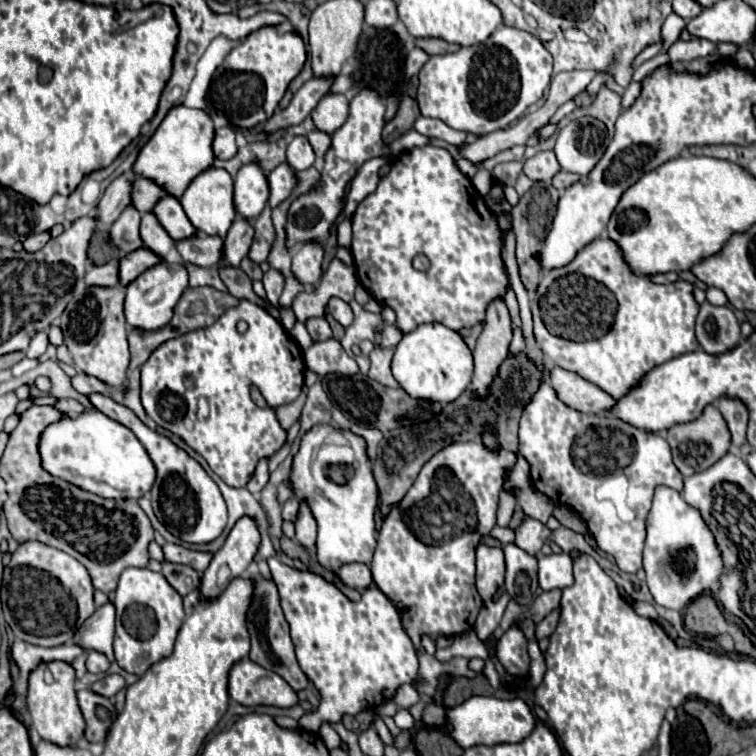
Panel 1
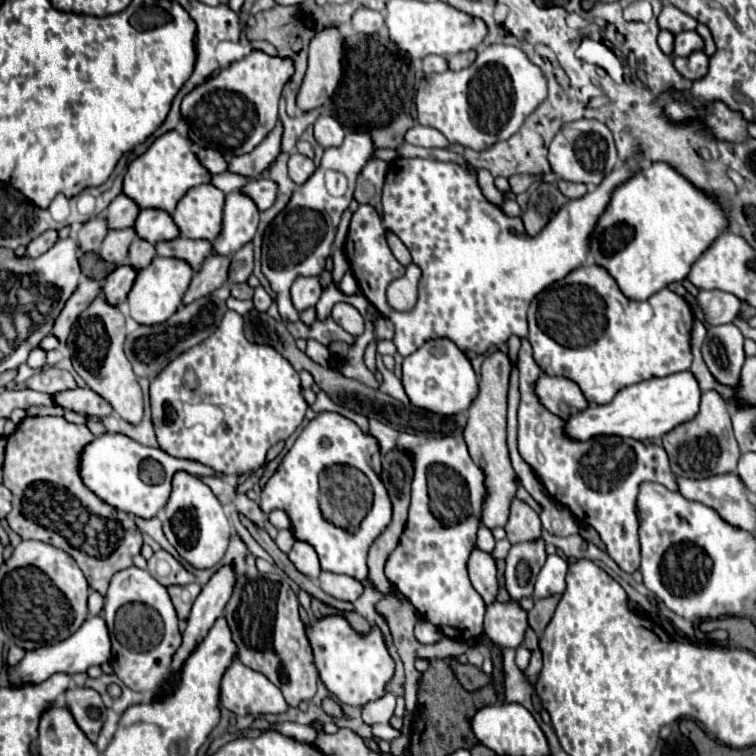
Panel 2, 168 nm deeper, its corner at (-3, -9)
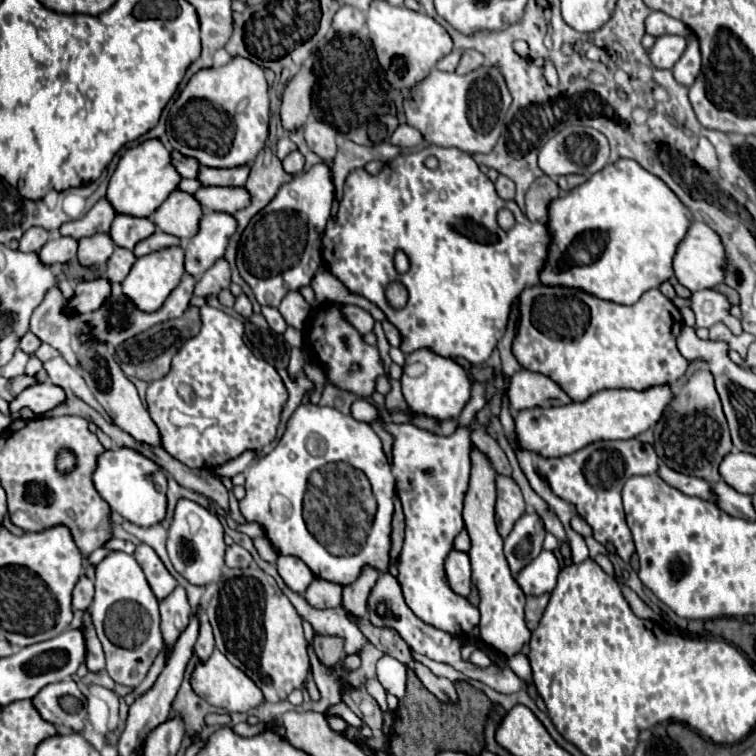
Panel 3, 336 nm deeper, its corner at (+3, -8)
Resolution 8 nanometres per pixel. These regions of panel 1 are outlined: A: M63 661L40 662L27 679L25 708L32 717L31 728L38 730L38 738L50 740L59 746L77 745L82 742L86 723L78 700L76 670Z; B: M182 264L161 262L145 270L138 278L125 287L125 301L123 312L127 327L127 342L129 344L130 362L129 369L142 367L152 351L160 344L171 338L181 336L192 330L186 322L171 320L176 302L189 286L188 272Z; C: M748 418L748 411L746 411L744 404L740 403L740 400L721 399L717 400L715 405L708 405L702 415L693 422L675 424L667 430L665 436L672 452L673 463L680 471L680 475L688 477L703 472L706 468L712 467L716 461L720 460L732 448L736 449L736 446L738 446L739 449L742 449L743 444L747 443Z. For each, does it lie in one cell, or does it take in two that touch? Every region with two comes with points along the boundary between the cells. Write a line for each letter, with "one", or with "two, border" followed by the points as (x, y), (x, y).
A: one
B: two, border (169, 320), (167, 324), (153, 331), (128, 326)
C: two, border (715, 405), (714, 407), (719, 412), (729, 431), (732, 447)

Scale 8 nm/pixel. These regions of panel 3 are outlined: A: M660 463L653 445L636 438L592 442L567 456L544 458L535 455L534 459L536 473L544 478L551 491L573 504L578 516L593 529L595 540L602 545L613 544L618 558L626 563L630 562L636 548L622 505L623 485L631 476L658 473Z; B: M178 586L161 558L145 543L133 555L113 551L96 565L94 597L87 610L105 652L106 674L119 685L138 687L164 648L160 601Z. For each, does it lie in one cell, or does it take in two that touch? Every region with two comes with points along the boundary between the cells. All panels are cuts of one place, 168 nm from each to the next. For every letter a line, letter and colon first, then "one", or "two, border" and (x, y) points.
A: one
B: two, border (133, 555), (150, 589), (159, 601)

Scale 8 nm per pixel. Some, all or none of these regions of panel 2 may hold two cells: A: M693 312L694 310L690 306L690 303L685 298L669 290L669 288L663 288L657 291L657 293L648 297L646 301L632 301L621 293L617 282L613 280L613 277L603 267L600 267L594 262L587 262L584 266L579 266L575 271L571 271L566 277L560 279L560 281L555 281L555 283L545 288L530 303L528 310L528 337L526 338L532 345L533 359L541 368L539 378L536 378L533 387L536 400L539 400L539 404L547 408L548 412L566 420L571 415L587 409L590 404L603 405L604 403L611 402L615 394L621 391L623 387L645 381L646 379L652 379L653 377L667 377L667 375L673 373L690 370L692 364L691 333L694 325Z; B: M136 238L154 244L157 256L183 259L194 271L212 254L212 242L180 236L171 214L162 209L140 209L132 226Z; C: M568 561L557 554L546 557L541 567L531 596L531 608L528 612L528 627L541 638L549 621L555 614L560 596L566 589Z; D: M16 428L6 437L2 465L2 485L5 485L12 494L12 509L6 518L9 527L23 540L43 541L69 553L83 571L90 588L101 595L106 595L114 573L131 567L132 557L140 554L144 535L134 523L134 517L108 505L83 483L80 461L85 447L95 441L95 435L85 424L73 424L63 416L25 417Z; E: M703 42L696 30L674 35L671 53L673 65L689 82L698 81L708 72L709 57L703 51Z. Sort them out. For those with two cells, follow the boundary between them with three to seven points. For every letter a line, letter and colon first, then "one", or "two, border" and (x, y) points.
A: two, border (541, 372), (569, 378), (577, 385), (582, 395), (590, 403)
B: two, border (180, 236), (166, 240), (153, 243)
C: two, border (560, 595), (551, 594), (532, 601)
D: one
E: two, border (702, 50), (694, 50), (686, 56), (675, 56), (672, 58)

